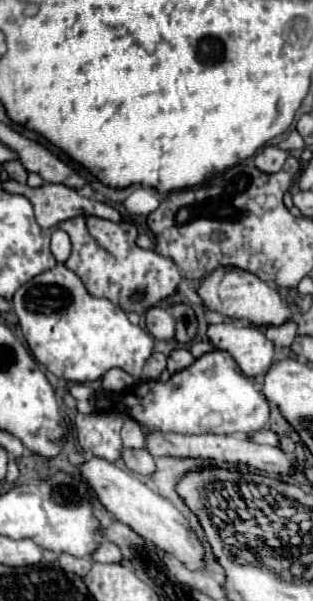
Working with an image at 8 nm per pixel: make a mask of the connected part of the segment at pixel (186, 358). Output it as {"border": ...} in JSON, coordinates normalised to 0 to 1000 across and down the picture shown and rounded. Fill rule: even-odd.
{"border":[[[565,579],[565,582],[553,582],[546,592],[534,596],[534,616],[540,616],[540,622],[553,622],[553,619],[565,619],[565,616],[597,612],[617,599],[623,599],[623,592],[617,592],[597,579]]]}

